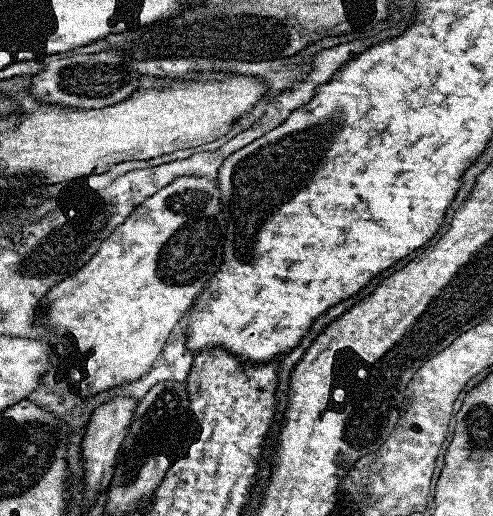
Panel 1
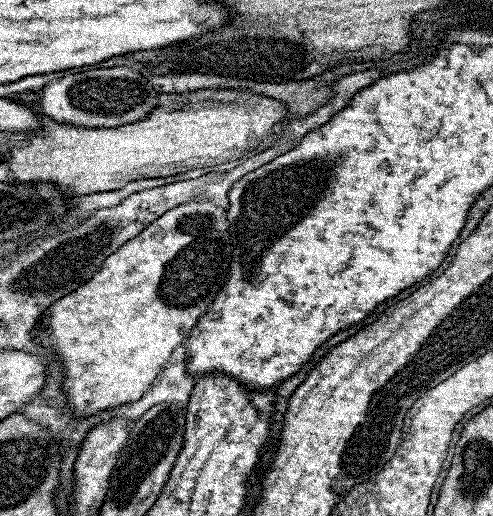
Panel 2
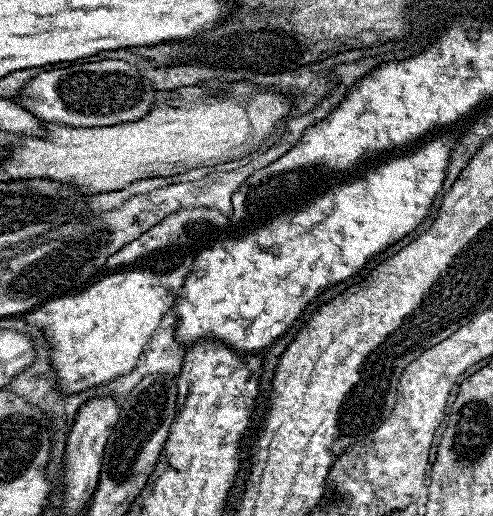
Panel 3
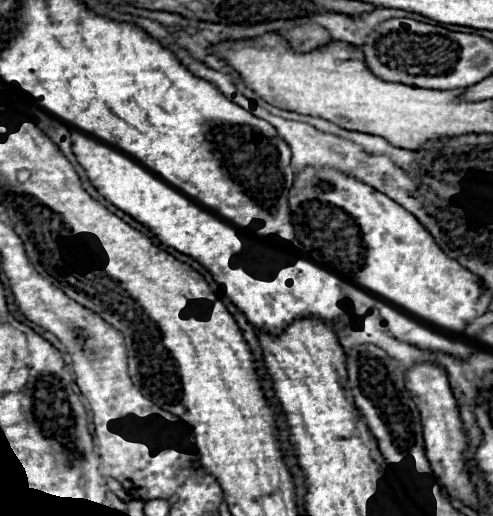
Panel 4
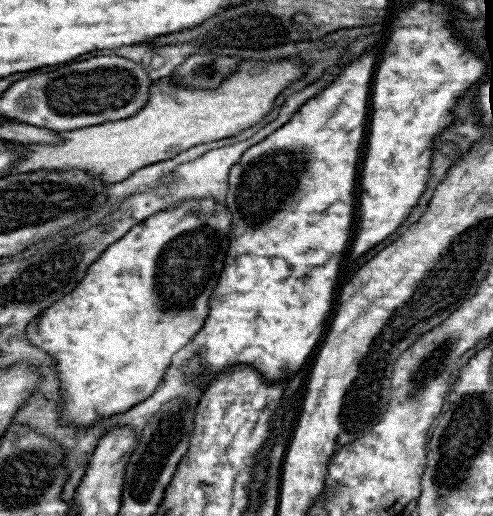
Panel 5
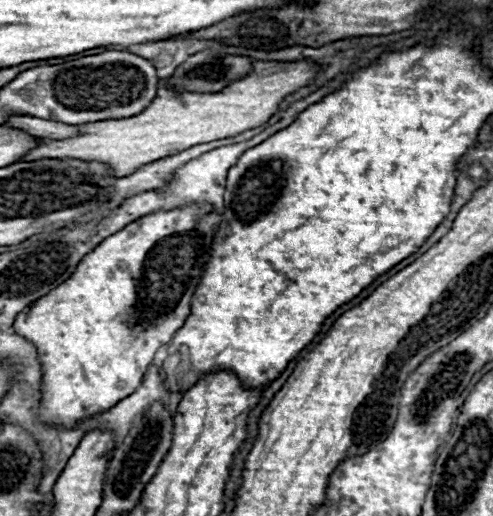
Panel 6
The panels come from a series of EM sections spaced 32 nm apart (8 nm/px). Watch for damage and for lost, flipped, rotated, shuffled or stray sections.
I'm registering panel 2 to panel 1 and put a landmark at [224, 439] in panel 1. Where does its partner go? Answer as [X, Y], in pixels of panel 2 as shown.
[221, 460]

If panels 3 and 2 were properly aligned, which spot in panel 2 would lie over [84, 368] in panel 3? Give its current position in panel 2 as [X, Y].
[90, 396]

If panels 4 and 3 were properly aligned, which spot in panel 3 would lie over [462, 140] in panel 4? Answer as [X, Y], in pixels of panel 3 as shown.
[58, 183]

